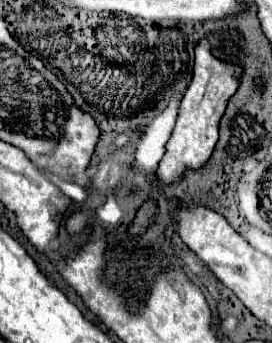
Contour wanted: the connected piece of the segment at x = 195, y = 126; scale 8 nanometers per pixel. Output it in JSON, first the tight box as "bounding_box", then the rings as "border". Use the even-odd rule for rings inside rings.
{"bounding_box":[156,34,244,184],"border":[[[208,34],[198,42],[194,50],[196,52],[194,76],[178,106],[178,116],[172,136],[166,144],[166,152],[156,170],[156,178],[162,184],[176,184],[184,178],[186,170],[198,170],[208,162],[218,142],[218,122],[224,114],[228,100],[236,94],[236,88],[240,86],[240,78],[244,74],[242,64],[236,60],[220,60],[220,56],[216,56],[218,42],[214,42],[214,38],[216,34]]]}

